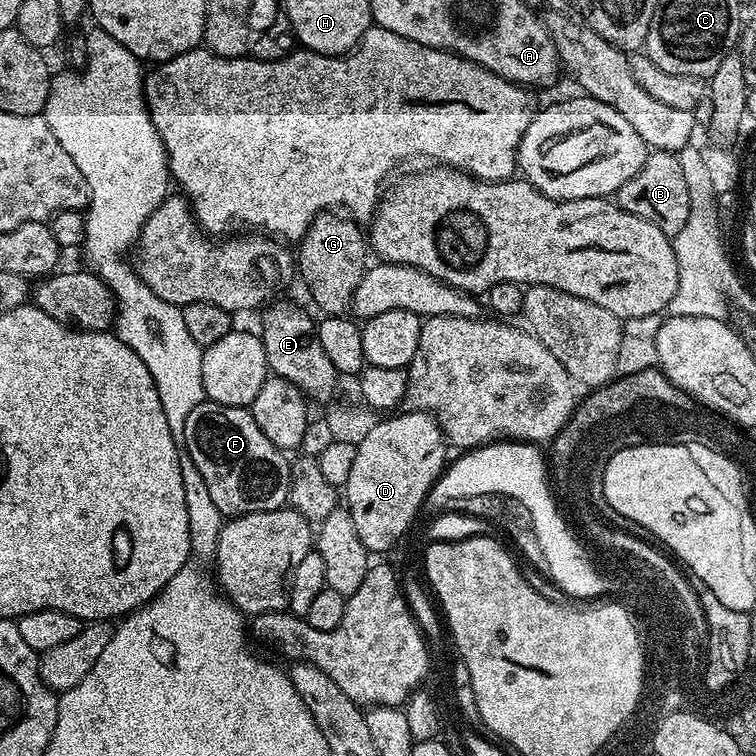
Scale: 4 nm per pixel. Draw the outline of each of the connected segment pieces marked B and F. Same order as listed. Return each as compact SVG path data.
M652 152L648 160L614 193L614 203L622 210L634 214L638 218L646 218L646 222L658 226L662 234L673 238L682 226L686 225L690 213L690 197L686 186L682 166L679 165L679 155L671 152Z
M205 398L198 406L194 406L194 410L190 410L190 414L186 418L186 426L182 433L182 448L186 455L194 462L194 466L198 466L198 474L202 474L202 479L206 481L206 486L210 490L210 499L213 500L214 506L218 506L218 510L225 518L245 516L246 514L265 512L266 510L278 510L288 504L288 491L290 490L289 457L284 457L287 455L285 455L281 449L276 448L274 442L270 442L270 438L266 438L266 434L262 434L258 422L254 422L254 418L248 408L222 406L221 404L216 404L212 400Z

